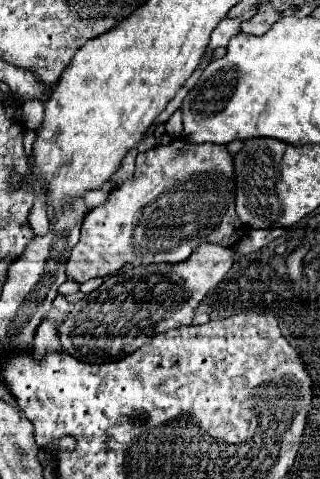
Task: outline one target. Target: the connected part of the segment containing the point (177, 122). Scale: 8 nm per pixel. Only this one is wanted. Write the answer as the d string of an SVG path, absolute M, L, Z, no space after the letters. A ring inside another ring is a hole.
M177 109L177 111L169 117L169 121L165 123L165 131L167 131L169 135L175 135L175 137L181 135L181 131L183 131L183 111L181 111L181 109Z

